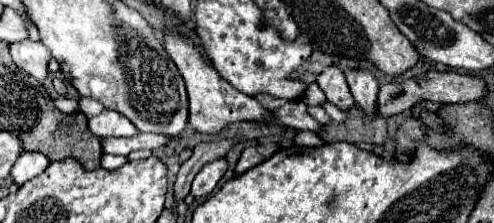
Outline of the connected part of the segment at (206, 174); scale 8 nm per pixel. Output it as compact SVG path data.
M216 160L216 162L210 162L206 164L194 178L192 182L192 196L194 198L204 198L204 196L210 196L212 190L216 188L218 180L224 176L226 172L226 160Z

